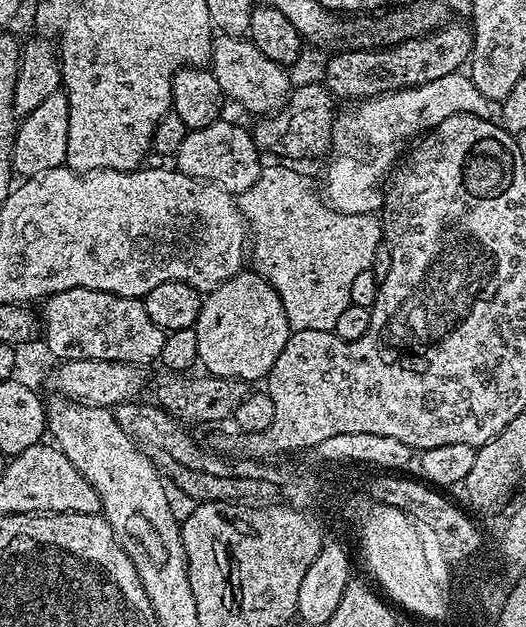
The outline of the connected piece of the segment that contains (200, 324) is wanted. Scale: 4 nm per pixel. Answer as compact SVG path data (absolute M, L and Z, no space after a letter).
M254 270L238 272L233 278L221 282L212 292L203 296L201 314L195 323L197 334L197 354L199 364L210 375L222 376L224 380L262 381L271 371L273 362L277 362L277 354L285 350L285 342L291 337L292 330L285 318L285 306L281 306L281 298L277 290L264 276Z

